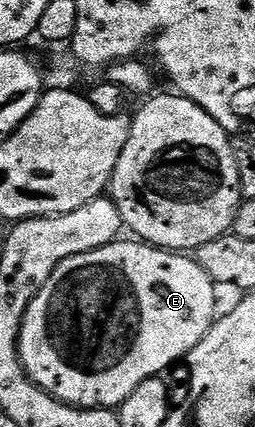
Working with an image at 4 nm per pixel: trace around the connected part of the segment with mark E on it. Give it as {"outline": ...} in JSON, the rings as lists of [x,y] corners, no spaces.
{"outline":[[[118,239],[116,244],[108,244],[99,250],[91,250],[87,254],[75,254],[75,258],[67,258],[67,262],[59,262],[47,278],[47,286],[39,290],[39,294],[31,302],[27,314],[23,318],[21,336],[17,339],[17,349],[21,355],[21,364],[26,374],[47,394],[65,404],[74,404],[77,408],[112,408],[120,409],[121,404],[139,386],[139,382],[147,382],[152,376],[161,376],[176,360],[184,361],[190,350],[199,346],[199,342],[209,333],[214,320],[218,319],[215,306],[215,284],[213,279],[199,266],[192,255],[180,252],[166,252],[164,248],[154,248],[151,244],[138,242],[136,239]]]}

